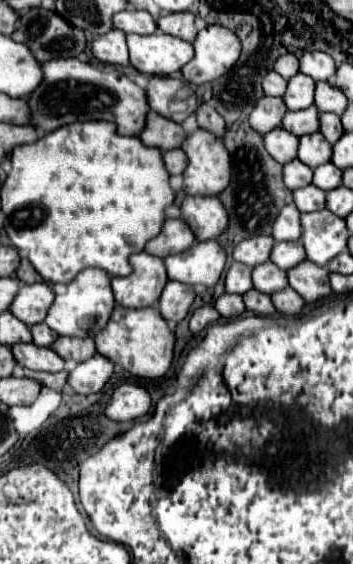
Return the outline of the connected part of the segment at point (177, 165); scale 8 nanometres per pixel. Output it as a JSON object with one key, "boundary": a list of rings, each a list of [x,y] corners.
{"boundary":[[[176,148],[176,150],[164,152],[164,164],[166,164],[170,174],[182,174],[186,164],[188,164],[188,158],[180,148]]]}

